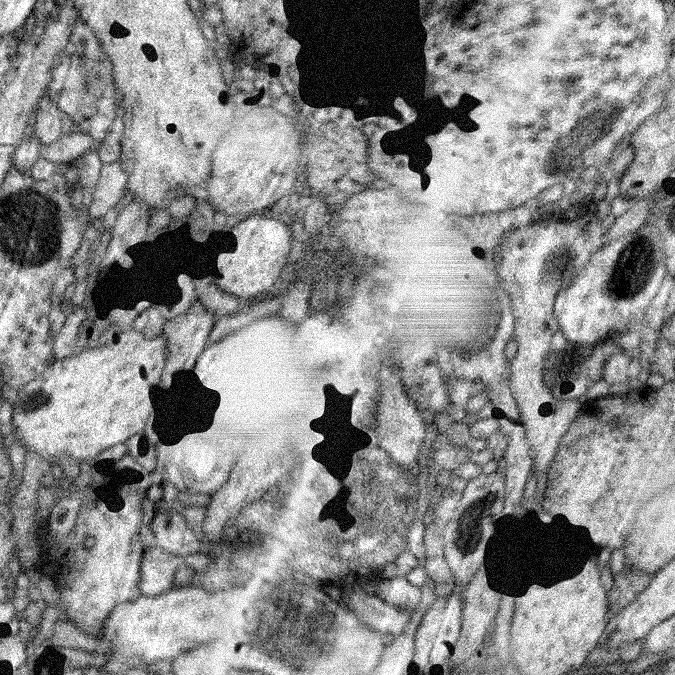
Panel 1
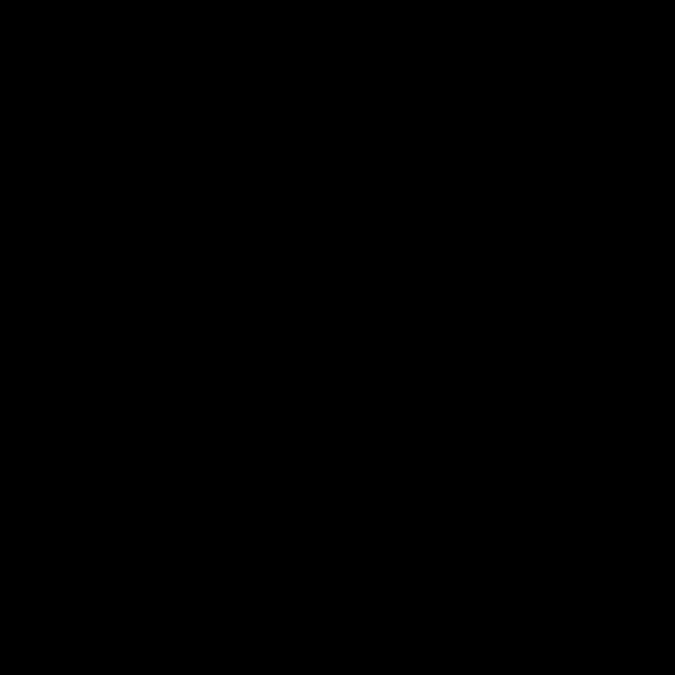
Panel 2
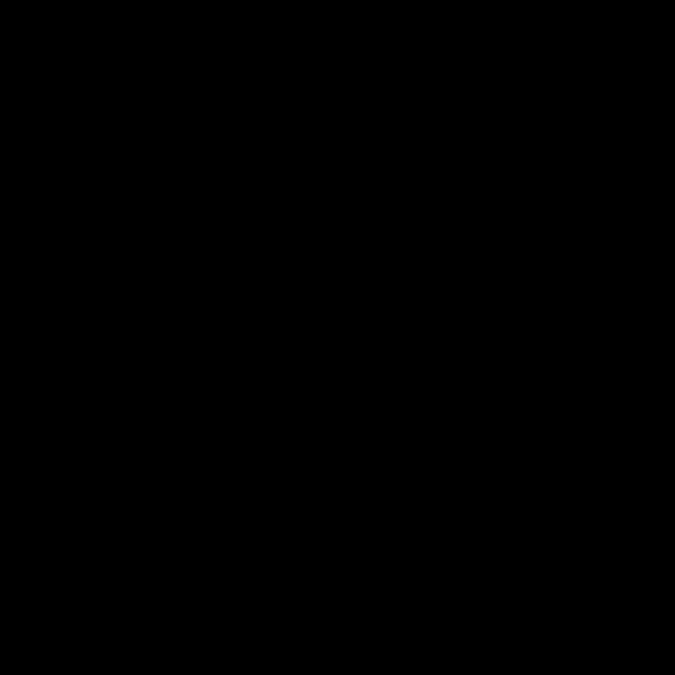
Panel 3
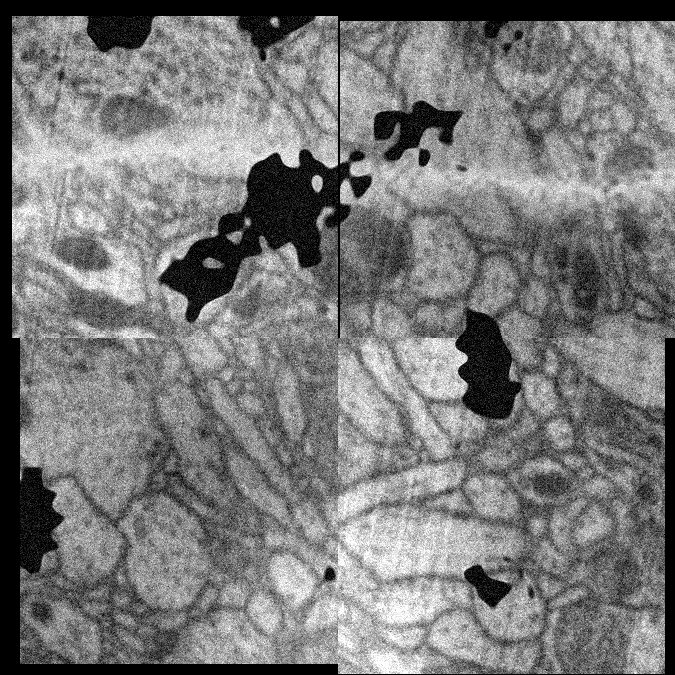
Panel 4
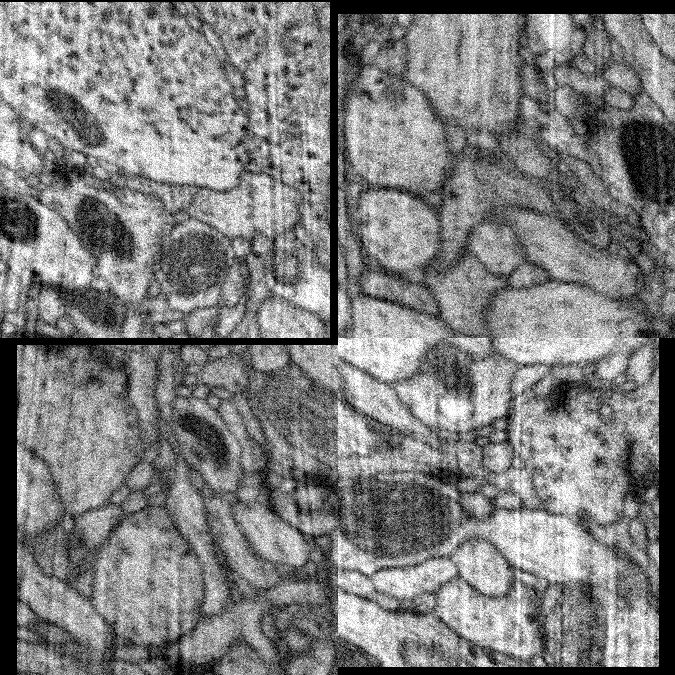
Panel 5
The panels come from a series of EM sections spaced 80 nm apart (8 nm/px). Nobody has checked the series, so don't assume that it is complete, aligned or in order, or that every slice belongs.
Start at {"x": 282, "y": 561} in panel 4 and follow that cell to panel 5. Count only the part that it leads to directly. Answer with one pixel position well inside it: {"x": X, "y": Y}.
{"x": 275, "y": 540}

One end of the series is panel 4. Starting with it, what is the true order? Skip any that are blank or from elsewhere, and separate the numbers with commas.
4, 1, 5

